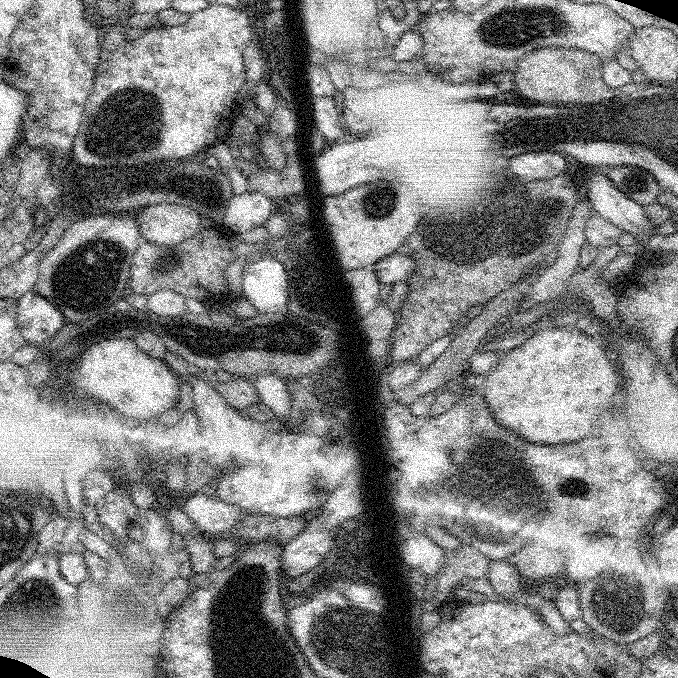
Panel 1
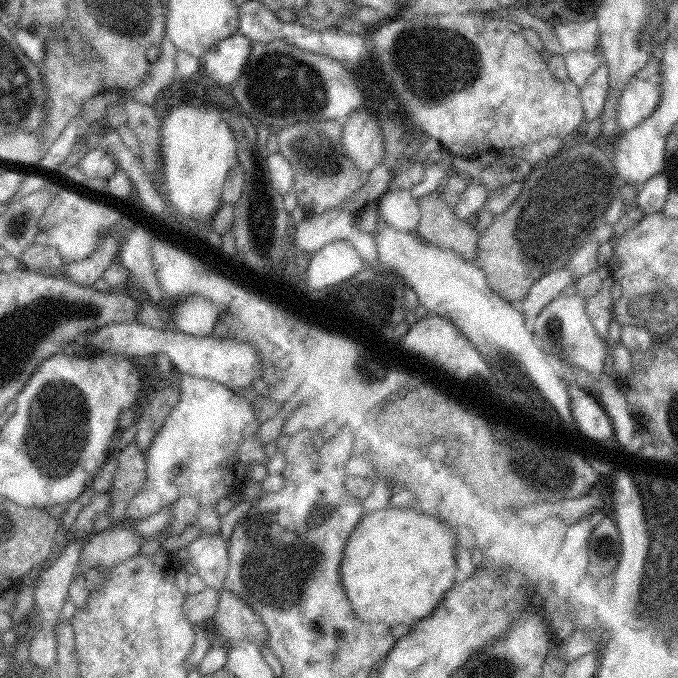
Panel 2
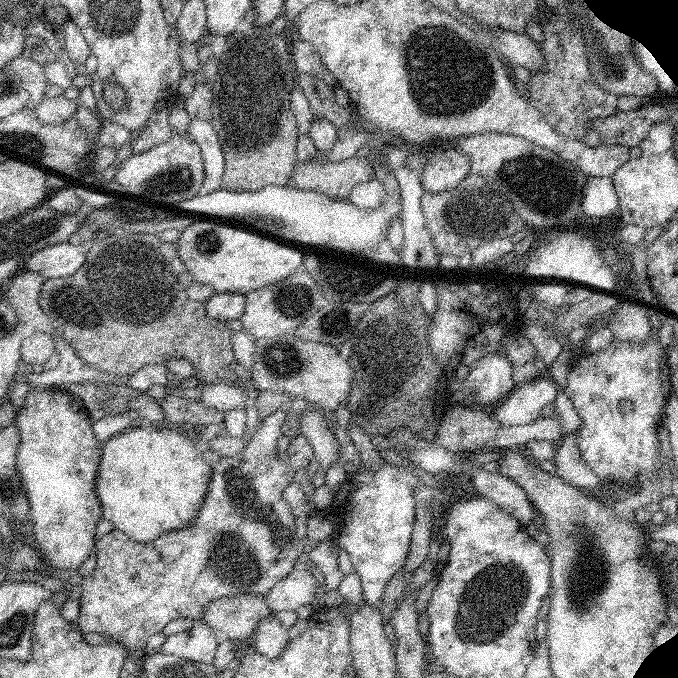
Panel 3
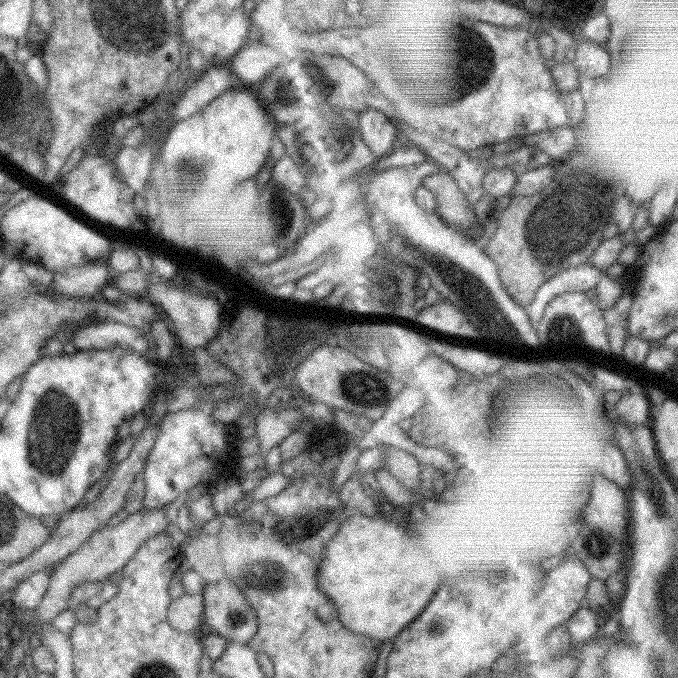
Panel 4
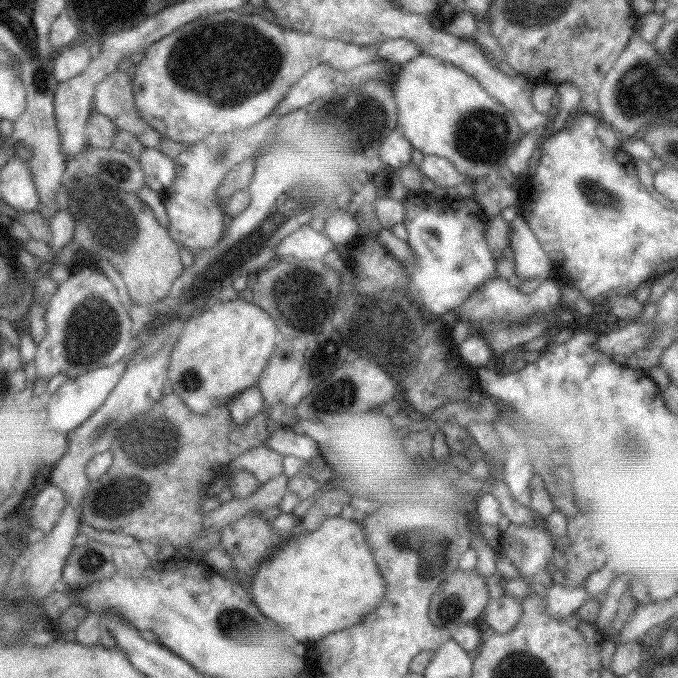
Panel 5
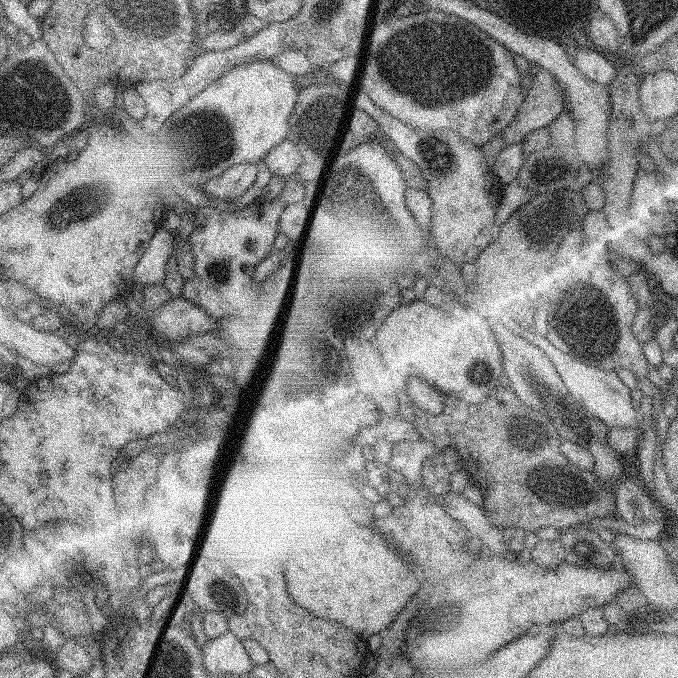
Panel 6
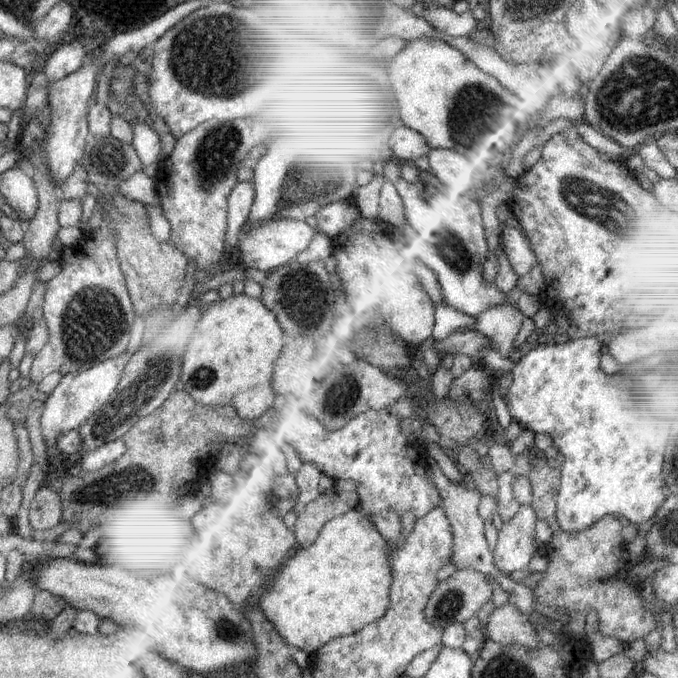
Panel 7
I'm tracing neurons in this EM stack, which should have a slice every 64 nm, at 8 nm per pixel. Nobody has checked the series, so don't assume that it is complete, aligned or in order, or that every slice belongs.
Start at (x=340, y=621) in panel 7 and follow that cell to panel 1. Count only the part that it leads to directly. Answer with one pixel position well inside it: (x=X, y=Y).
(x=551, y=390)

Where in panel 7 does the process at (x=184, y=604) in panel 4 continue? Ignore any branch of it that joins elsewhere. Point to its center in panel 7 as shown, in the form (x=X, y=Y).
(x=507, y=626)

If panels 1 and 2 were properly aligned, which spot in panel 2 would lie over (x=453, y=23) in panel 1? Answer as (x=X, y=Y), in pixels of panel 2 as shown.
(x=673, y=367)

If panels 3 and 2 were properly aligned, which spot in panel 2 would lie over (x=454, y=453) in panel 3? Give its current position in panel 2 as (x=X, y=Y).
(x=187, y=339)

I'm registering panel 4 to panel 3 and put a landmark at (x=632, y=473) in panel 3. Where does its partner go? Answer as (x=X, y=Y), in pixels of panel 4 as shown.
(x=35, y=241)

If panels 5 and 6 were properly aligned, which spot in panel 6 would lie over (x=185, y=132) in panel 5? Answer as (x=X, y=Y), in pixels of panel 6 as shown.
(x=471, y=133)

